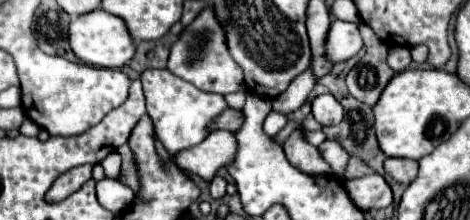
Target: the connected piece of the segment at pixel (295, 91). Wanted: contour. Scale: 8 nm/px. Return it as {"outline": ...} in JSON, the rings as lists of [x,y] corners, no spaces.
{"outline":[[[308,68],[304,74],[300,74],[300,76],[296,78],[296,82],[290,84],[290,88],[288,88],[284,94],[280,94],[278,98],[272,100],[272,108],[274,108],[276,112],[288,116],[290,112],[298,110],[298,108],[304,104],[304,100],[308,98],[310,90],[314,88],[314,84],[316,84],[316,78],[314,78],[312,70]]]}

